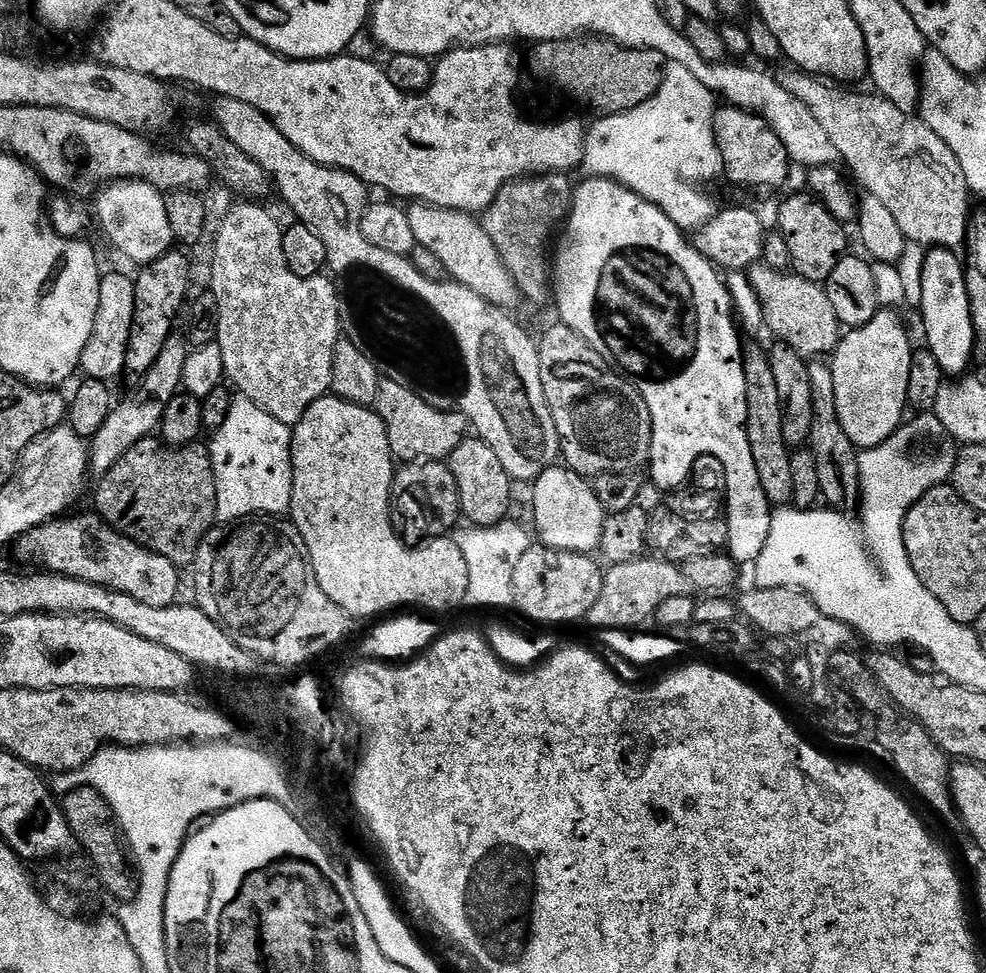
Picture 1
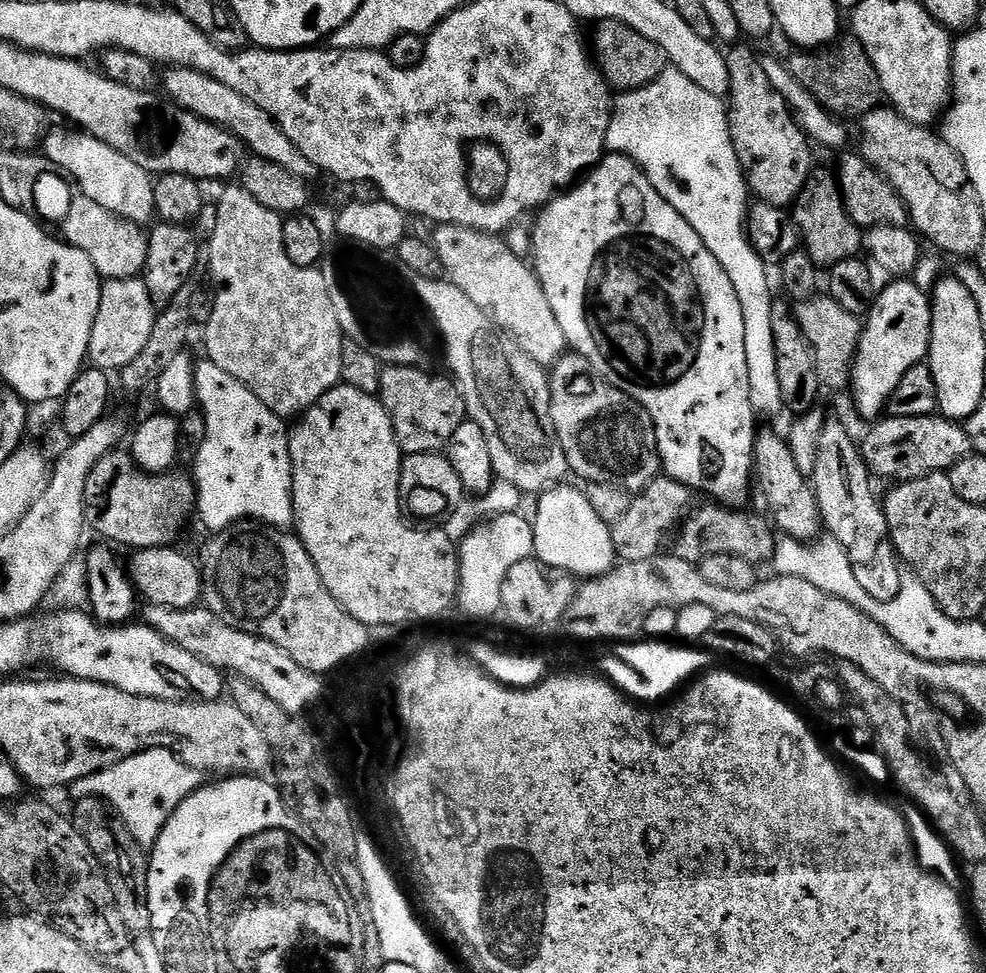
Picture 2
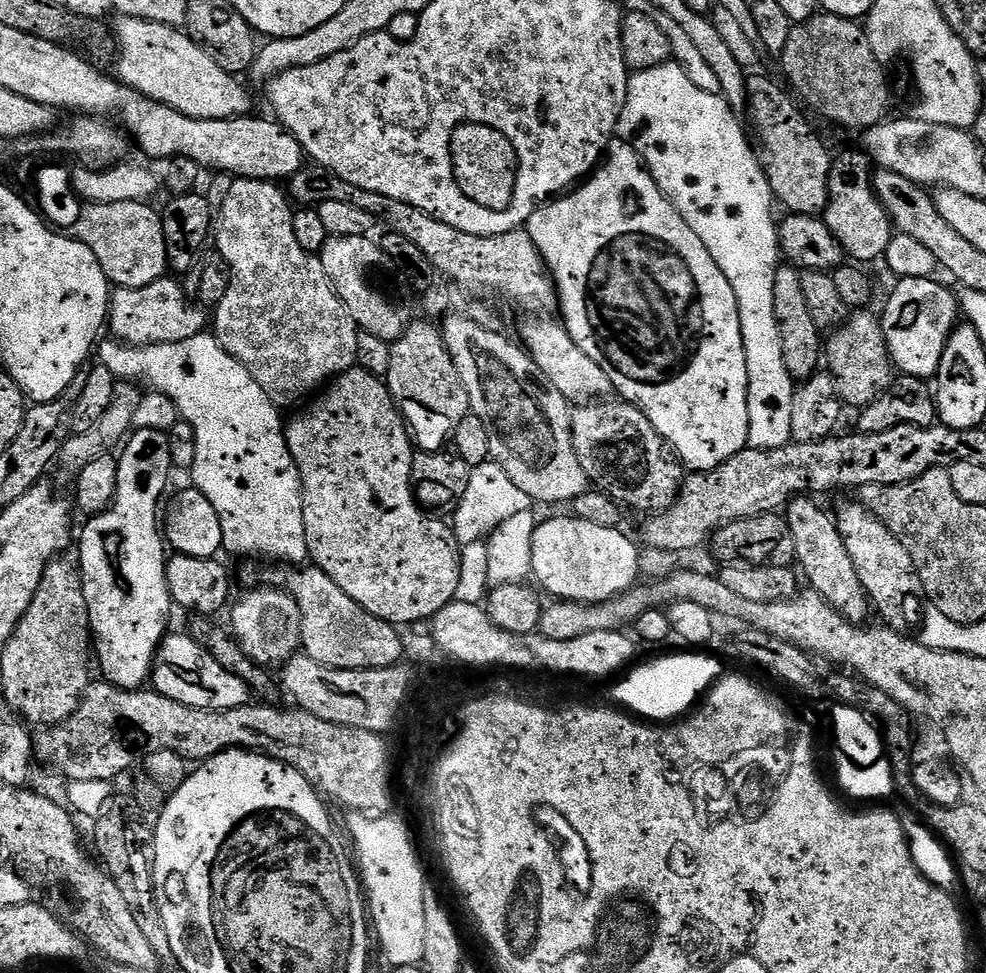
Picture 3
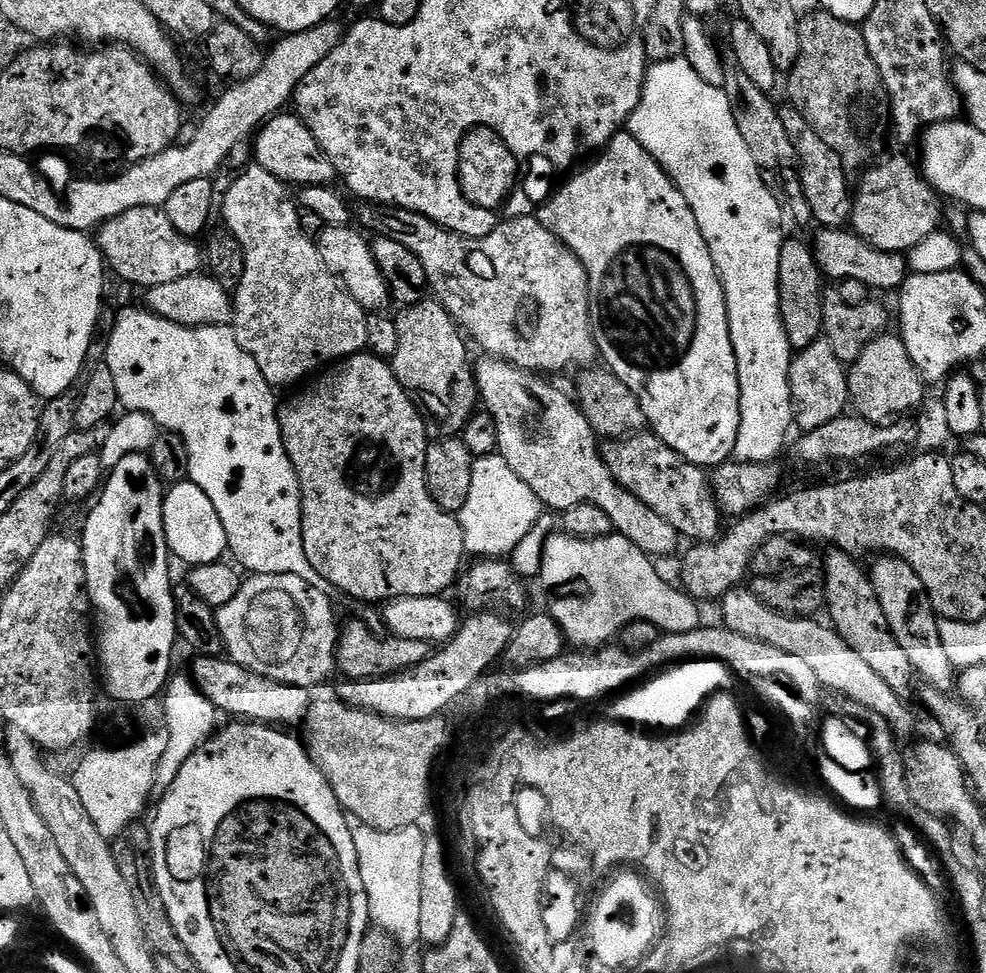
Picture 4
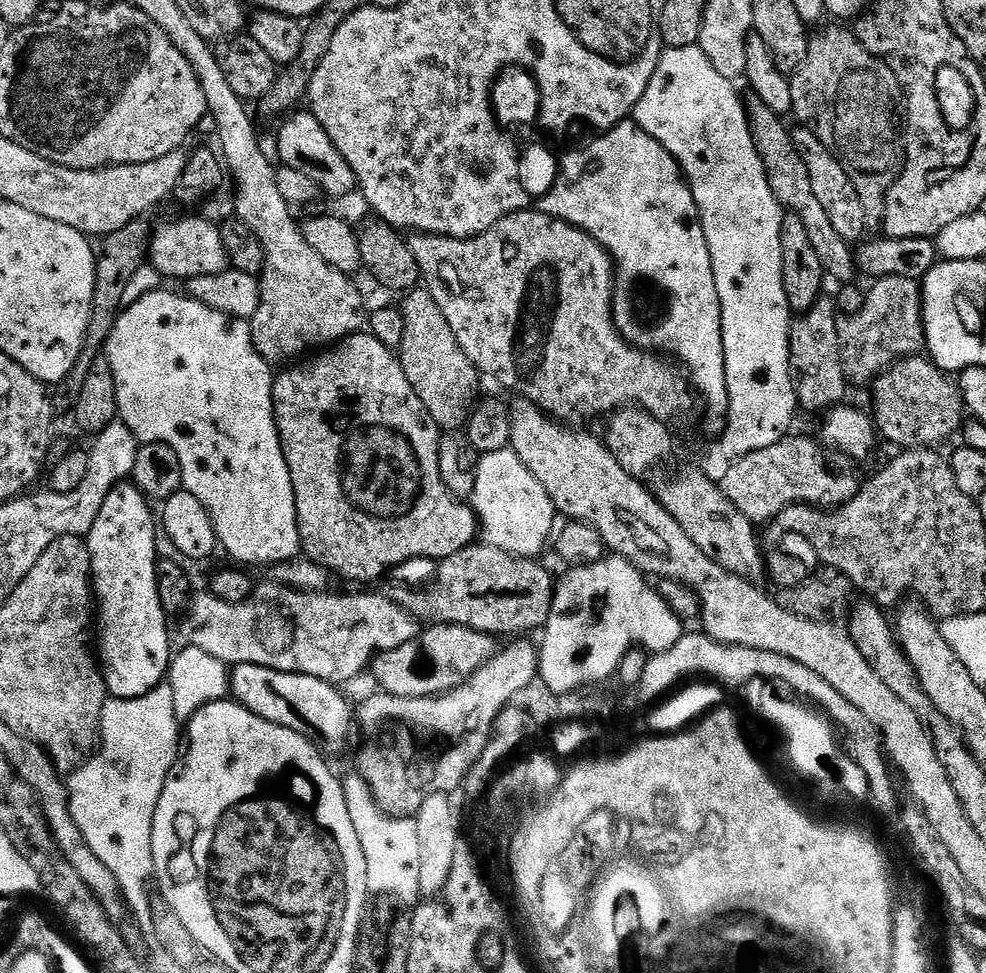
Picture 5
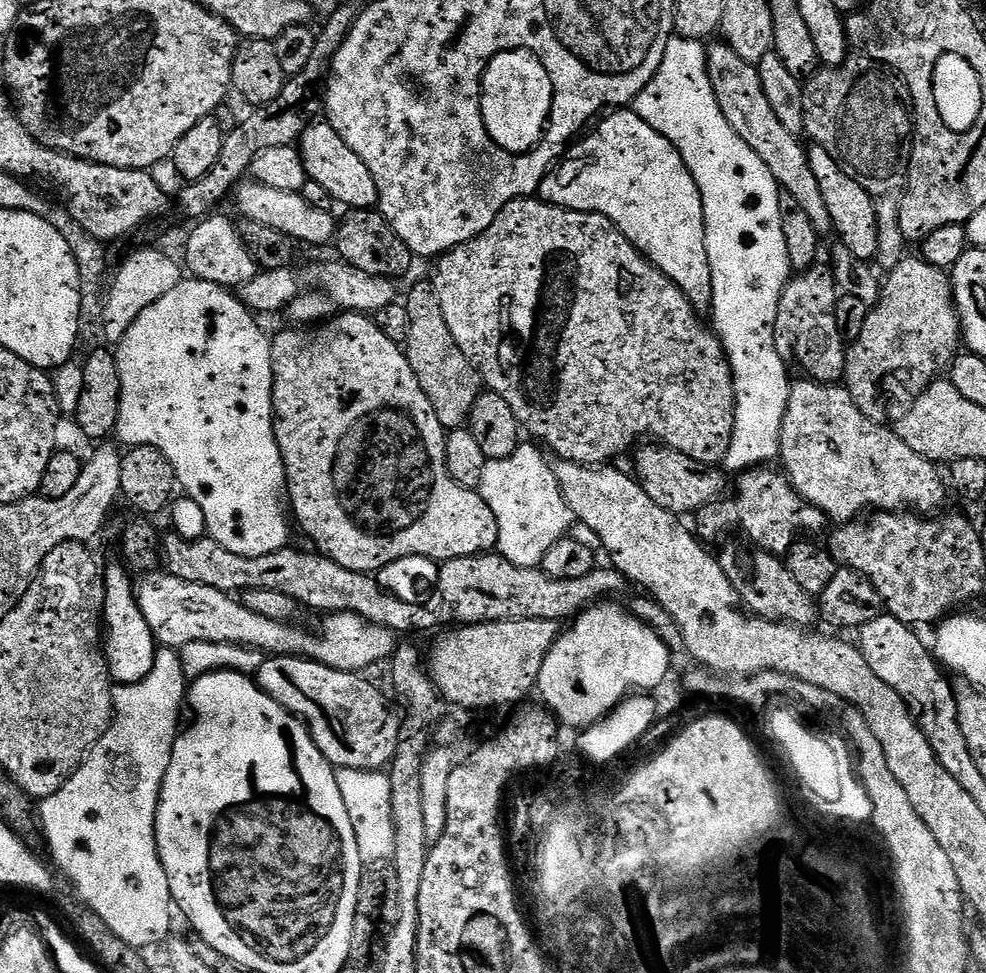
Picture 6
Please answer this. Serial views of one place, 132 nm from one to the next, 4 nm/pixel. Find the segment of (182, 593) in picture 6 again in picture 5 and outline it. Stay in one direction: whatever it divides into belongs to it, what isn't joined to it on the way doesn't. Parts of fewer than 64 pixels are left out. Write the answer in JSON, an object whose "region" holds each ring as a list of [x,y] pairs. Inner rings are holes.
{"region":[[[271,582],[259,585],[249,600],[237,604],[222,602],[211,594],[197,595],[182,620],[185,641],[229,666],[270,666],[270,670],[306,674],[345,686],[355,676],[365,675],[377,652],[398,650],[422,631],[416,617],[387,595],[332,595],[299,592]]]}

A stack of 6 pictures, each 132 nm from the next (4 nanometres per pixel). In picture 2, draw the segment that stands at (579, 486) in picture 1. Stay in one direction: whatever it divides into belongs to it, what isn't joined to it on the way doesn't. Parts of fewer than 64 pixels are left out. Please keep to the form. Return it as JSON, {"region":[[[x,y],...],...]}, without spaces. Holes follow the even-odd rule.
{"region":[[[557,486],[539,497],[540,505],[534,515],[535,559],[546,566],[560,568],[577,578],[604,576],[617,563],[618,557],[612,541],[612,529],[590,506],[587,495],[576,488]]]}

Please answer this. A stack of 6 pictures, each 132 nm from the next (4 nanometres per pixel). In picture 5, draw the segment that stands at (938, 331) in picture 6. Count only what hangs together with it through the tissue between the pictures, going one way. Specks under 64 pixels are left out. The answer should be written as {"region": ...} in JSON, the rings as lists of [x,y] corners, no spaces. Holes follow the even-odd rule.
{"region":[[[901,276],[882,278],[867,289],[862,310],[853,316],[840,316],[838,338],[844,359],[844,377],[849,385],[871,385],[899,360],[925,351],[924,298],[917,281]]]}

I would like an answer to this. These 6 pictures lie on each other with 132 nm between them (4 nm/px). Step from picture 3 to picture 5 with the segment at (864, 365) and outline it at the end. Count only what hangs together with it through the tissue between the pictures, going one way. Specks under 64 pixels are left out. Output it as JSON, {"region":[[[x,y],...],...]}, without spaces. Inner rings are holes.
{"region":[[[923,355],[909,356],[907,360],[893,364],[870,388],[870,412],[877,433],[897,444],[900,450],[939,449],[939,444],[946,443],[955,432],[957,435],[961,431],[966,420],[966,409],[957,385],[948,380],[951,379]]]}

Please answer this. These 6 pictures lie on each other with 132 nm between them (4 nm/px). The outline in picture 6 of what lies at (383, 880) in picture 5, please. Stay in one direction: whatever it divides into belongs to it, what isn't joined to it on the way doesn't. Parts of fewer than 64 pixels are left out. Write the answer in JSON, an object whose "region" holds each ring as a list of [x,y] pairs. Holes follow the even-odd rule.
{"region":[[[336,768],[335,773],[342,802],[346,802],[346,814],[350,814],[350,826],[354,826],[354,834],[358,838],[360,856],[372,866],[391,861],[395,842],[389,773],[384,770],[371,772],[353,768]]]}

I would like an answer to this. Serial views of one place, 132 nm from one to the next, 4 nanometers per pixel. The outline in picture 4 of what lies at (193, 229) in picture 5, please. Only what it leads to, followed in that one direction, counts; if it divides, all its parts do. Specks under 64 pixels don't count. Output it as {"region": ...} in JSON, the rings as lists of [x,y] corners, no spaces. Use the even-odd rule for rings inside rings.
{"region":[[[135,208],[127,212],[127,220],[128,229],[124,232],[124,241],[117,248],[103,249],[107,267],[111,271],[113,268],[124,279],[125,285],[147,290],[162,286],[162,282],[174,282],[178,278],[194,276],[201,271],[201,245],[195,239],[178,234],[174,226],[170,226],[170,218],[166,218],[160,208]]]}

